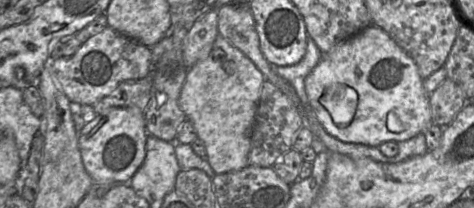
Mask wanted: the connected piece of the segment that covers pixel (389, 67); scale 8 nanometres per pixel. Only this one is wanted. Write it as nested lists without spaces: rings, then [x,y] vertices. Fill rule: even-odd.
[[[371,24],[325,53],[305,78],[305,89],[318,121],[330,135],[346,143],[378,147],[387,141],[411,139],[433,123],[423,81],[411,56],[382,28]]]

